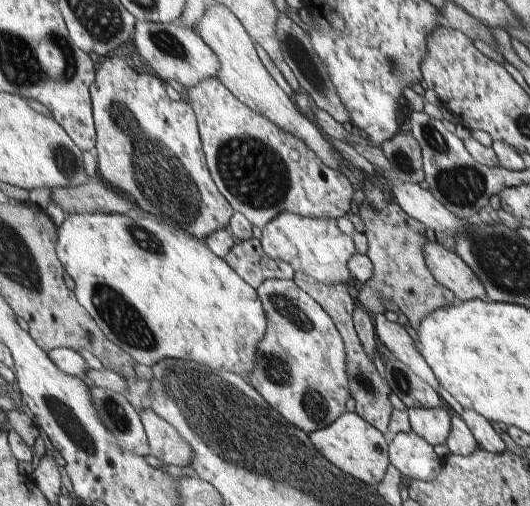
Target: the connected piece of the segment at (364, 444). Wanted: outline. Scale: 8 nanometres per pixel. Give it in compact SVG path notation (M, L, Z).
M357 411L345 413L330 427L313 431L309 436L316 449L348 475L374 487L384 479L384 473L391 463L389 443L382 432L371 422L360 417Z

